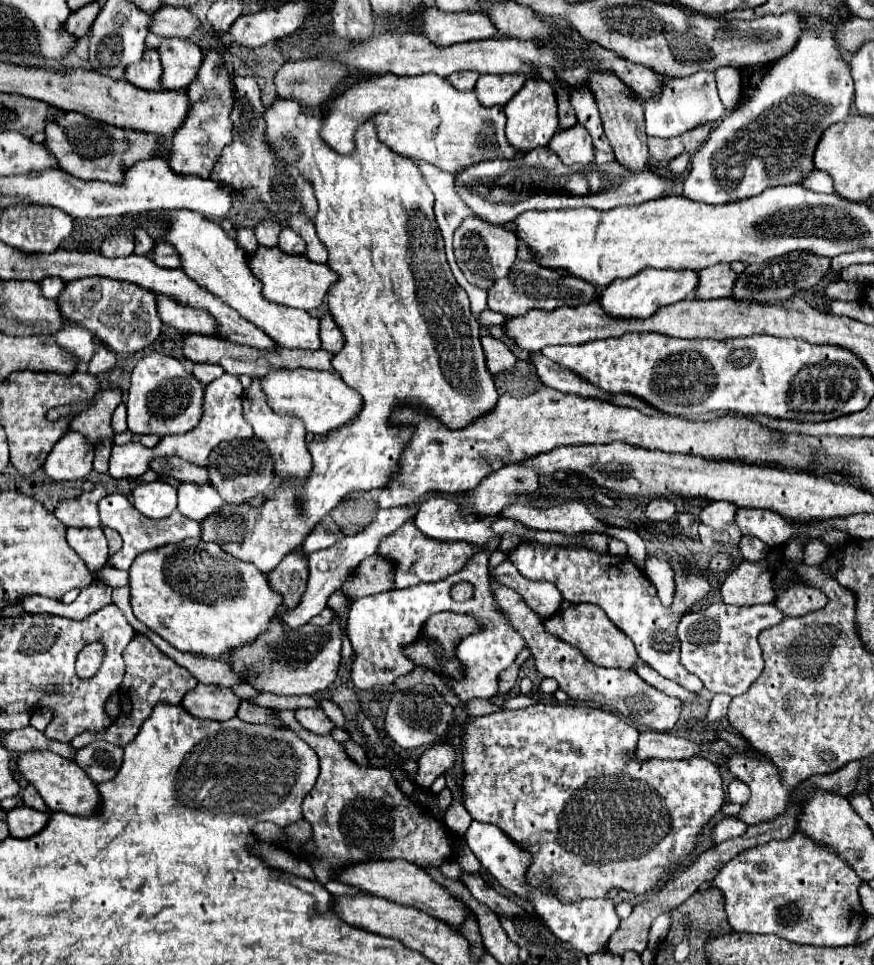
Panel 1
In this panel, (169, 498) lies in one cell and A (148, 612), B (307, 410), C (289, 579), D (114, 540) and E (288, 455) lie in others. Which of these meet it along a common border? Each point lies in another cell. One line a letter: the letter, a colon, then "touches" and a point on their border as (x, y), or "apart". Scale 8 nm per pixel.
A: apart
B: apart
C: apart
D: apart
E: apart

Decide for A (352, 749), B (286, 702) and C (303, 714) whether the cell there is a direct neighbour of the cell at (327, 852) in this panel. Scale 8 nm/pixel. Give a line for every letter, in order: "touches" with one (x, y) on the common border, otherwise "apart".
A: touches (352, 759)
B: touches (286, 709)
C: touches (305, 727)

